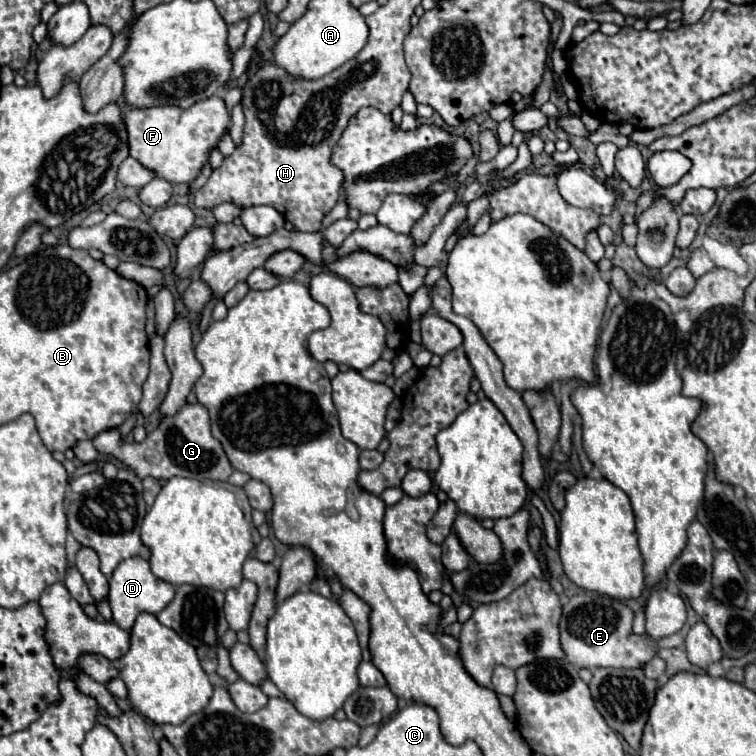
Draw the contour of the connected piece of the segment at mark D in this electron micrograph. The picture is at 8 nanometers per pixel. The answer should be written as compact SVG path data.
M138 556L134 558L128 558L124 562L118 564L118 568L114 570L112 578L110 578L110 594L108 594L108 602L110 602L110 608L112 608L112 614L114 614L114 622L124 628L124 630L130 630L136 616L140 612L148 612L148 614L158 614L162 612L174 598L176 594L176 588L160 578L156 578L150 570L150 564Z

